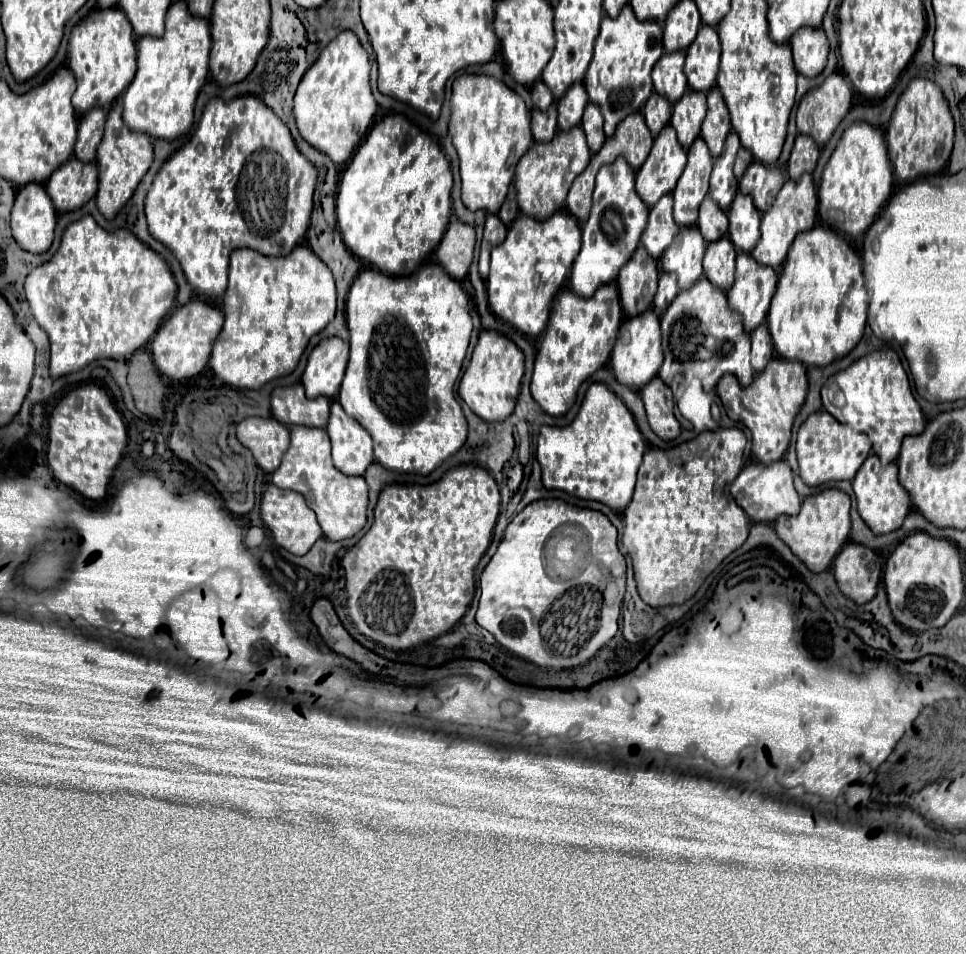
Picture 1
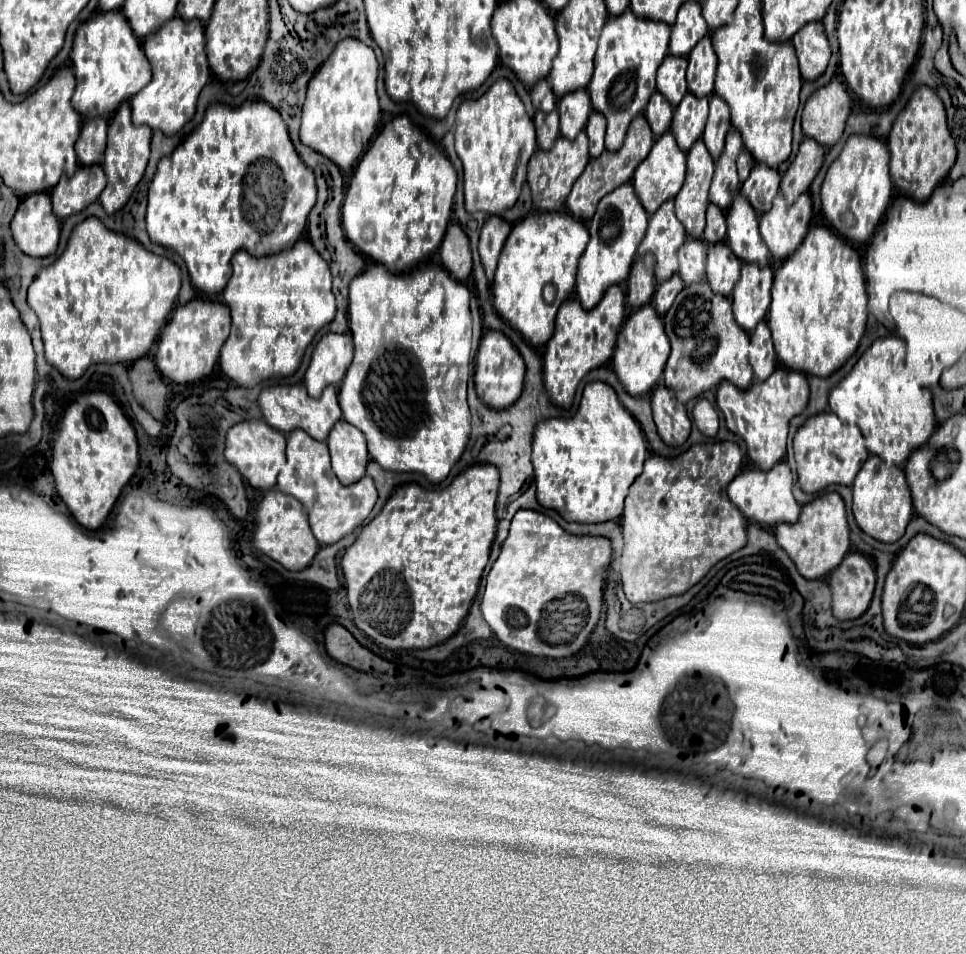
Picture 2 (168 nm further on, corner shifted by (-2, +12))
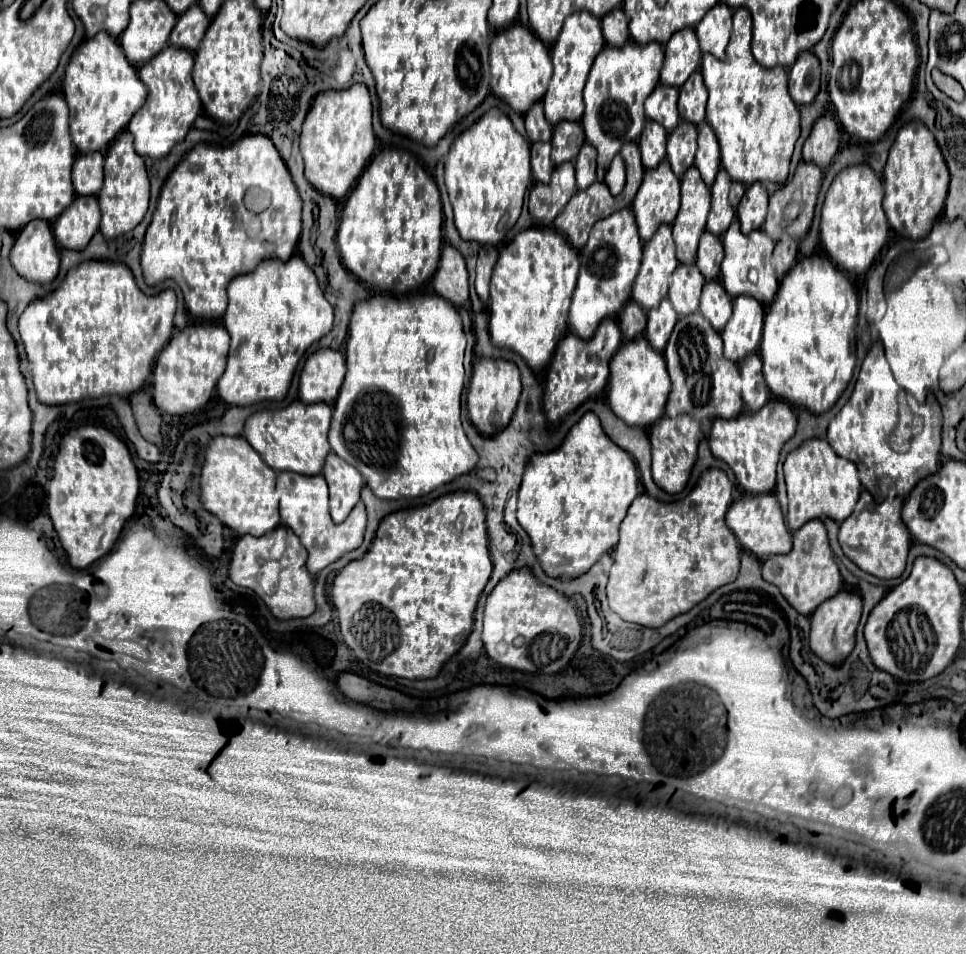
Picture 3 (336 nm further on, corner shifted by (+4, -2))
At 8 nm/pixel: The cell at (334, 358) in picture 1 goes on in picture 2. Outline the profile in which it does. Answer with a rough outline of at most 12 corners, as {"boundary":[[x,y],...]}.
{"boundary":[[327,333],[313,349],[305,387],[319,397],[351,365],[351,335]]}

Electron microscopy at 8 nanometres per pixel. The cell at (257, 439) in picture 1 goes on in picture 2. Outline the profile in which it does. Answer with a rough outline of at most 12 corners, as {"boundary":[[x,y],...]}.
{"boundary":[[263,419],[233,425],[225,461],[259,491],[285,465],[285,435]]}

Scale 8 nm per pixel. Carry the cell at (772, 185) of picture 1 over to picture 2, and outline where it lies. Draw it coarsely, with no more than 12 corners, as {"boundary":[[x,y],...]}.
{"boundary":[[755,165],[741,193],[761,215],[779,193],[781,175]]}

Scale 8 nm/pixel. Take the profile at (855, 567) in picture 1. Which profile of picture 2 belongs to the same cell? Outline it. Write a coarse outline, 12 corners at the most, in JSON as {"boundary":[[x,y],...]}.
{"boundary":[[851,553],[829,575],[833,617],[857,619],[871,603],[875,571]]}

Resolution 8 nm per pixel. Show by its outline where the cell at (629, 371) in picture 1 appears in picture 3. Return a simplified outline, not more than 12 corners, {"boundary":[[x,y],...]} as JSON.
{"boundary":[[645,337],[613,355],[607,401],[627,425],[653,425],[671,387]]}

